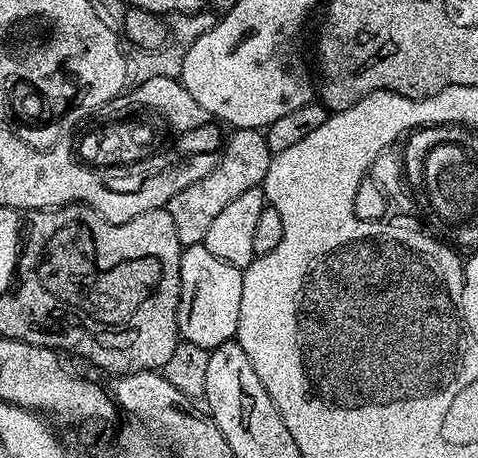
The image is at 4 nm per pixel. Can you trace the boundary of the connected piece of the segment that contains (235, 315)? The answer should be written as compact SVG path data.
M202 244L188 246L181 256L181 284L179 285L179 303L177 304L177 324L182 341L192 342L206 350L232 341L239 332L241 316L241 288L243 287L243 270L233 264L225 264L225 260L217 260L209 248Z

